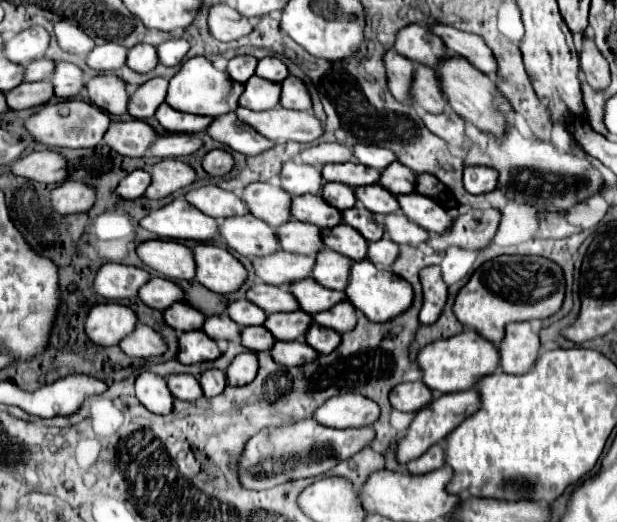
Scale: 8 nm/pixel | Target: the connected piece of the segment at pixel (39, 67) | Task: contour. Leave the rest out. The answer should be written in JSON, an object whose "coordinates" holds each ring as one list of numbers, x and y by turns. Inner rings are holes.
{"coordinates":[[50,58,36,60,26,66,26,82,36,82,36,80,50,80,54,74,56,62]]}

